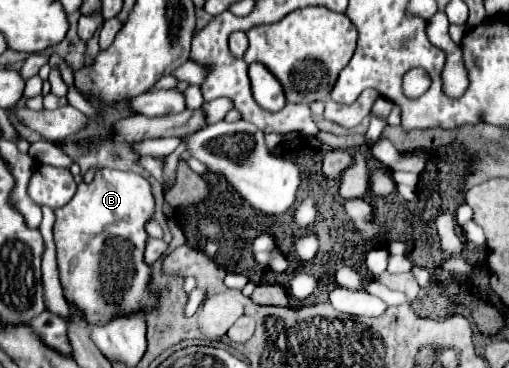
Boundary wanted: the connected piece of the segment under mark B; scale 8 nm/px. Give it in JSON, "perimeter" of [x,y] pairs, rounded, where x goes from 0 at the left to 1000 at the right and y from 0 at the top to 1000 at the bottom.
{"perimeter":[[[193,457],[177,500],[157,500],[145,538],[110,571],[106,658],[118,728],[118,766],[126,804],[141,815],[157,848],[165,848],[173,880],[204,880],[208,870],[275,842],[279,832],[306,826],[306,810],[291,793],[295,723],[283,712],[287,625],[283,609],[303,587],[303,533],[295,500],[263,467],[232,467],[214,457]]]}

